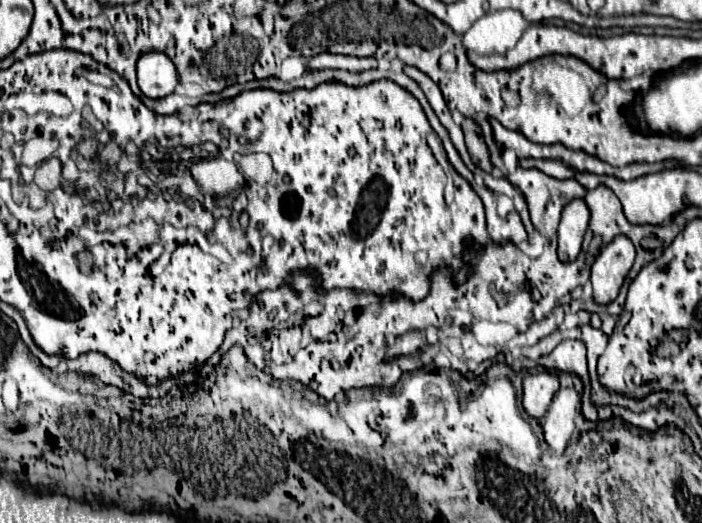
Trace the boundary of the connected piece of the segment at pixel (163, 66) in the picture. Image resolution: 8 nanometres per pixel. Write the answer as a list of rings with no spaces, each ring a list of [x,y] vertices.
[[[160,51],[142,53],[138,63],[138,87],[146,97],[160,99],[174,91],[178,85],[178,73],[172,59]]]

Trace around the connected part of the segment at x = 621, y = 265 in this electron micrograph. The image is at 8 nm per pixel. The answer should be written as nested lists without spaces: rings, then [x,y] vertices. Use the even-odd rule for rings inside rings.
[[[618,235],[610,245],[602,247],[590,275],[596,303],[608,305],[618,297],[620,287],[634,265],[634,257],[636,249],[626,235]]]

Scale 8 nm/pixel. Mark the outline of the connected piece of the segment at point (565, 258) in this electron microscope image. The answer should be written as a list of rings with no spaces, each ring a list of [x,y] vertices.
[[[574,199],[562,209],[562,219],[558,227],[558,259],[562,263],[576,261],[582,249],[588,223],[590,209],[582,199]]]

